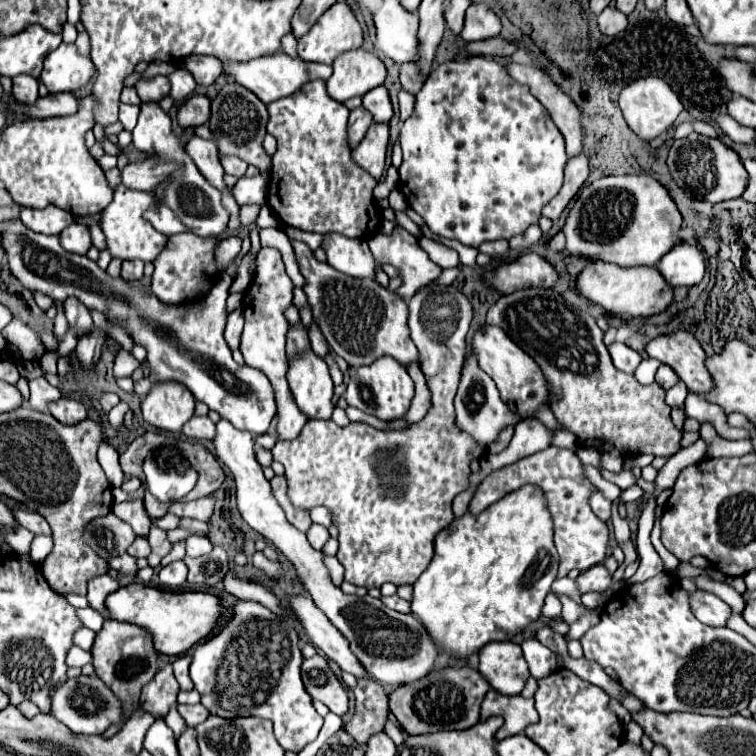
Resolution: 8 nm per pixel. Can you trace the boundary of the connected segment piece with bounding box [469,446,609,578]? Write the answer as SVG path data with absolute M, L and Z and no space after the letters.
M549 446L537 454L531 454L527 458L521 458L515 464L509 464L493 474L489 474L477 488L477 492L471 498L469 504L469 512L471 514L481 514L485 508L489 508L491 504L495 504L497 500L501 500L503 496L511 494L513 490L519 490L525 484L533 484L539 486L545 494L547 500L547 508L551 512L553 518L553 526L555 526L555 534L553 534L553 542L559 554L559 570L557 570L557 578L567 576L569 570L577 568L577 570L587 570L591 566L595 566L597 562L601 562L607 556L609 550L609 530L607 524L601 522L593 510L589 508L589 492L593 490L593 484L589 484L583 476L581 470L581 460L575 456L575 452L567 450L567 448L557 448L557 446Z

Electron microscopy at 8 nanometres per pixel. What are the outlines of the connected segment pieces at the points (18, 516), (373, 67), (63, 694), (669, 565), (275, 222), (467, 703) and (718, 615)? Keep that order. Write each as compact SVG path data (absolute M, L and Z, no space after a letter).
M13 510L13 516L15 516L15 520L19 522L19 526L23 526L23 528L27 528L27 530L31 530L33 534L51 534L51 530L49 530L49 524L45 522L45 518L41 516L41 514L37 514L37 512L31 512L31 510Z
M363 48L345 52L333 62L333 74L325 82L327 94L337 102L363 96L381 86L385 74L385 64L373 52L365 52Z
M83 674L77 678L67 678L67 682L53 690L51 714L75 734L103 734L103 730L125 722L121 700L109 690L109 686L105 686L101 678Z
M661 517L657 518L654 522L654 527L651 532L651 542L663 560L664 567L666 571L674 570L679 565L679 560L671 554L662 544L661 536L661 526L660 526Z
M263 206L263 208L259 210L259 214L257 214L257 220L255 220L255 224L257 224L259 228L279 226L279 218L277 218L277 214L273 214L273 210L269 210L269 206Z
M471 666L431 670L425 678L399 686L393 694L389 694L389 708L401 728L409 734L465 730L479 722L479 710L487 690L489 682L485 682L485 676Z
M699 588L689 592L689 606L697 620L709 626L725 626L727 618L731 616L731 608L721 598L717 598L713 592Z

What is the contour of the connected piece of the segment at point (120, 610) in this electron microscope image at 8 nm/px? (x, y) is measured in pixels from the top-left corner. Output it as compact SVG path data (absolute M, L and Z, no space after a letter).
M135 582L129 586L121 586L113 594L109 594L105 606L113 620L145 626L153 634L155 648L167 656L185 654L197 642L205 640L223 620L223 604L209 592L159 590Z

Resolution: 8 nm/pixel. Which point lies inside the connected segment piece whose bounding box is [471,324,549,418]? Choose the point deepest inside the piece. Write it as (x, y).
(522, 386)

